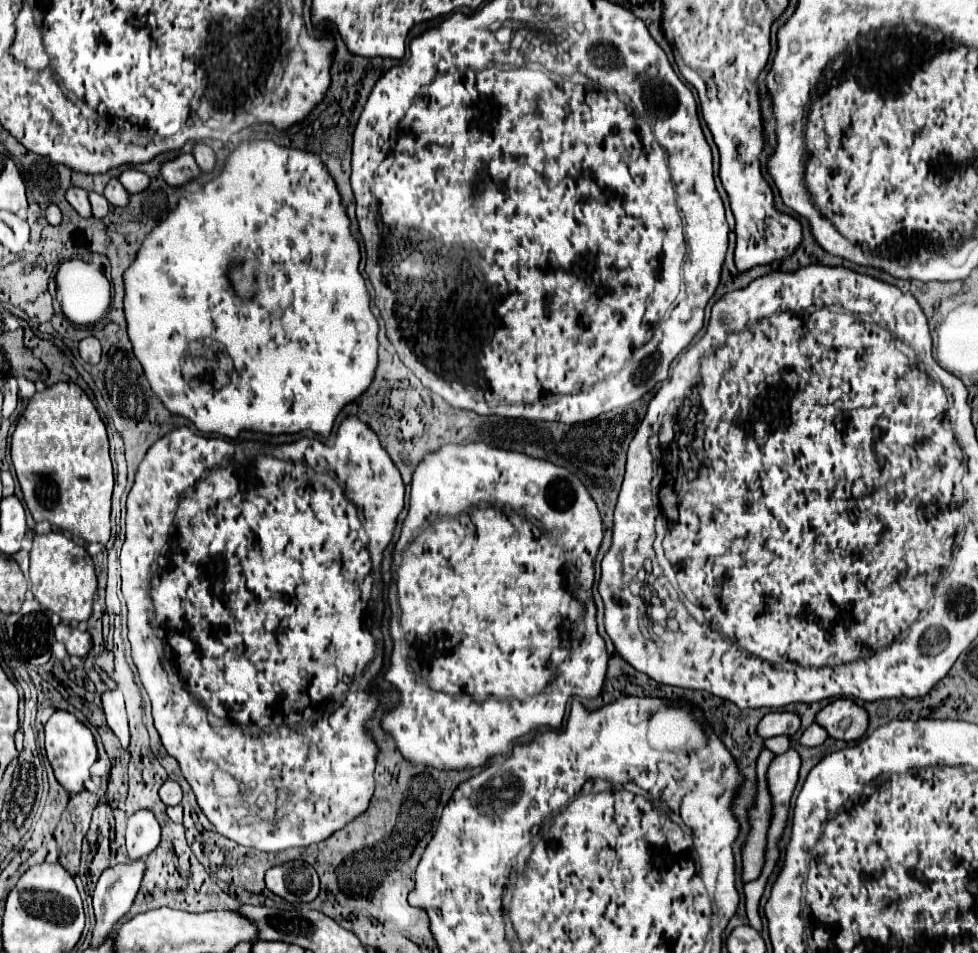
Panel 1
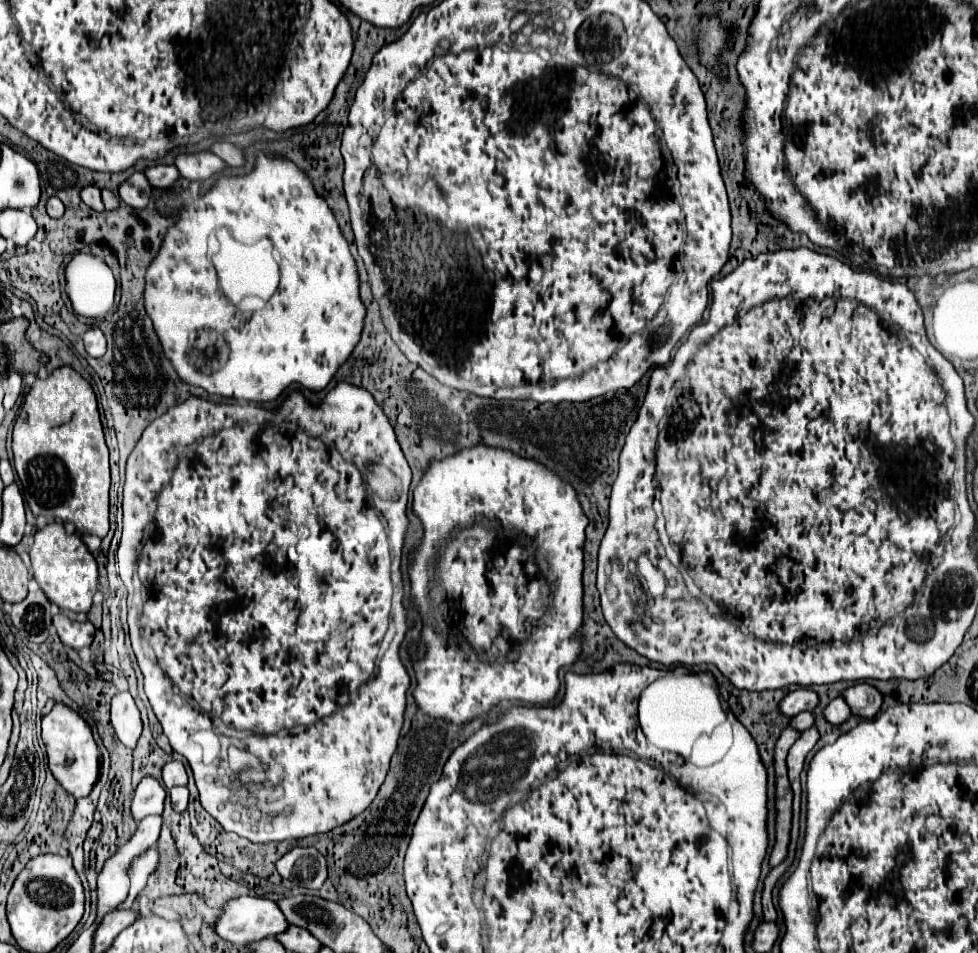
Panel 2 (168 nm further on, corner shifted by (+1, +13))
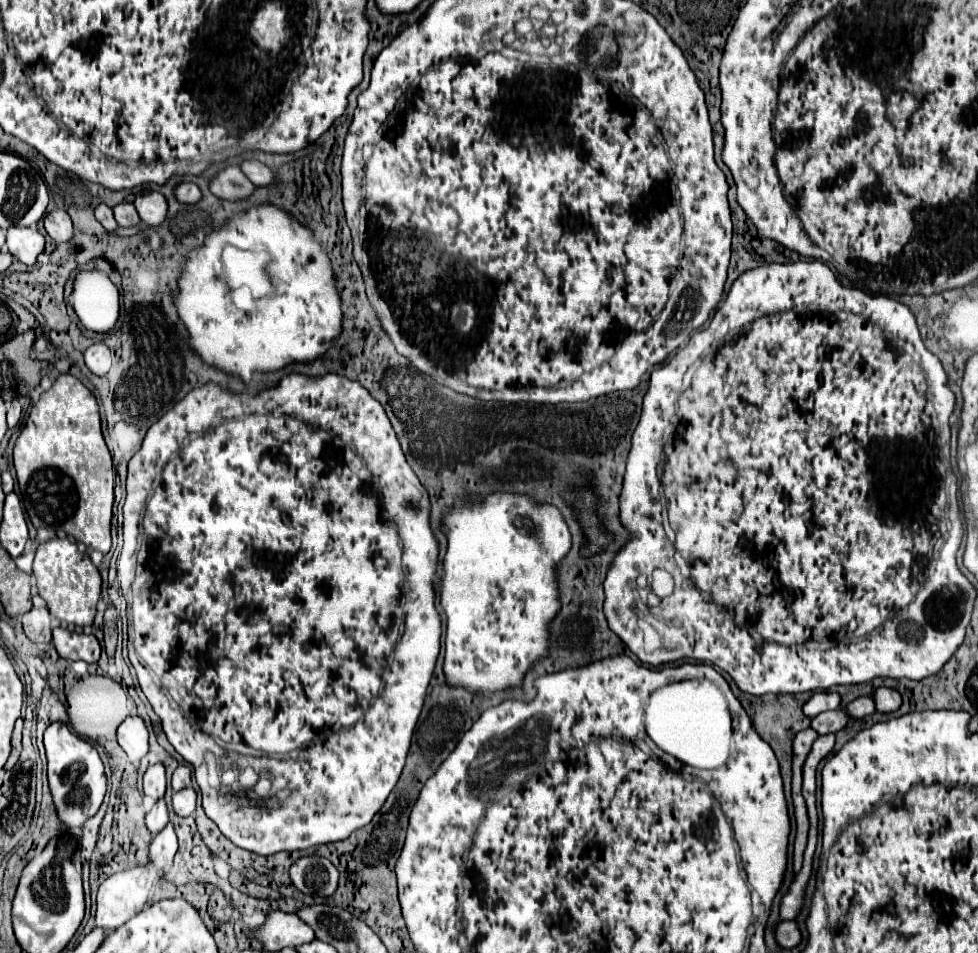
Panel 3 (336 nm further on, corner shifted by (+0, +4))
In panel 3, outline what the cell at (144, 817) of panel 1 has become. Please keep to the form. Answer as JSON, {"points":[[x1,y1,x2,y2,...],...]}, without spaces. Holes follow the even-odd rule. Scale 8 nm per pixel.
{"points":[[156,763,152,767,148,767,148,771,144,773,144,793,152,799,162,799,166,791,166,775,164,775,164,765]]}

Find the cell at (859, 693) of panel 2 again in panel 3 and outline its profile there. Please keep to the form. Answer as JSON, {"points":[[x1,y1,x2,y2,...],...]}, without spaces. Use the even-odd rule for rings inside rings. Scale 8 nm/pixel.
{"points":[[880,687,880,689,874,691,874,701,876,701,876,711,890,713,890,711,896,711,902,705,902,695,896,689]]}

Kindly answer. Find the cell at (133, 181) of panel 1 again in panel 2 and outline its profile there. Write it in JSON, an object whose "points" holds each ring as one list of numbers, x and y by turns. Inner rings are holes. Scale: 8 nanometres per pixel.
{"points":[[157,164,157,166,149,166,143,170,143,174,147,176,149,184,155,188,169,188,177,178,179,172,175,166,165,166,165,164]]}

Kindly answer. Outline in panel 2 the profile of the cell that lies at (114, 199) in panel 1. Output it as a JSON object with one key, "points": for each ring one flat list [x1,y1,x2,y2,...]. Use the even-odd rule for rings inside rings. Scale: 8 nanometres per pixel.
{"points":[[133,172,131,178,119,184,119,198,133,208,145,208,149,202,151,186,143,172]]}

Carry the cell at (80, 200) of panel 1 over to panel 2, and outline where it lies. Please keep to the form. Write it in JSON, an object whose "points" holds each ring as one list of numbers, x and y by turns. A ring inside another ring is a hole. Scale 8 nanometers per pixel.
{"points":[[87,186,87,188,83,188,81,200,83,200,89,208,93,208,93,210,97,210,97,212,103,212,103,210,105,210,105,208,103,208,103,202,101,202,101,190,99,190,97,186]]}

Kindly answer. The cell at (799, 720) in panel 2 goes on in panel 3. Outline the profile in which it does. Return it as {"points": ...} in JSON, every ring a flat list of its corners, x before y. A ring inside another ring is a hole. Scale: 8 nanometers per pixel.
{"points":[[846,709,826,711,826,713,820,713,816,719,812,719,812,729,816,729,820,735,836,733,836,731,844,729,848,721,850,721,850,717,848,717]]}

